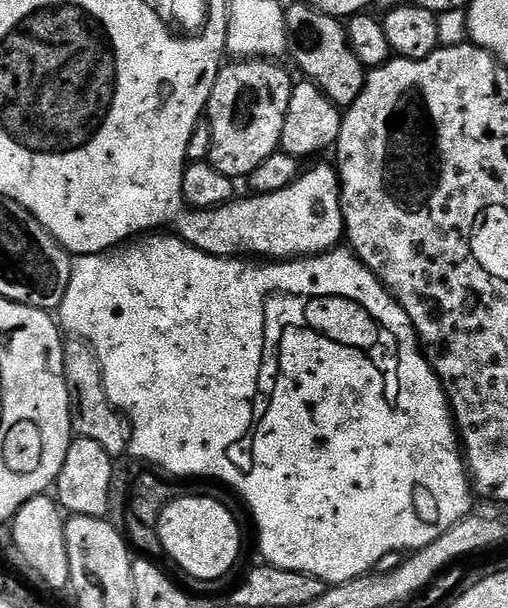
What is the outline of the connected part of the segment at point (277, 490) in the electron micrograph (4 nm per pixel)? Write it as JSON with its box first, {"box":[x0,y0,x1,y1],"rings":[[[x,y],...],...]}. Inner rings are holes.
{"box":[56,237,472,585],"rings":[[[146,237],[133,245],[126,245],[121,249],[111,249],[100,255],[77,256],[70,264],[68,293],[64,293],[62,306],[56,312],[57,318],[60,320],[61,330],[69,333],[75,339],[83,339],[94,350],[96,357],[100,357],[100,369],[104,377],[104,389],[108,393],[108,401],[114,408],[122,412],[132,428],[129,449],[131,456],[135,455],[136,458],[143,459],[146,463],[155,463],[156,466],[163,467],[163,469],[158,469],[161,469],[170,477],[178,477],[174,475],[199,475],[202,479],[219,479],[220,482],[227,483],[232,490],[239,491],[242,494],[243,501],[250,506],[250,511],[254,514],[254,523],[258,526],[258,547],[262,550],[263,557],[266,558],[263,560],[272,567],[311,575],[321,579],[327,585],[352,581],[361,575],[371,574],[377,568],[380,557],[388,557],[388,553],[413,553],[424,549],[428,545],[432,545],[432,541],[440,538],[452,525],[456,525],[460,520],[471,514],[472,488],[470,477],[458,438],[458,428],[454,425],[454,412],[451,411],[450,403],[446,400],[446,390],[442,387],[442,381],[437,373],[430,368],[430,363],[419,344],[418,334],[414,331],[408,313],[404,313],[401,305],[390,296],[386,286],[360,262],[353,251],[335,249],[321,255],[262,262],[247,261],[242,257],[223,257],[209,255],[203,251],[195,251],[177,237],[171,237],[171,239],[154,238],[158,237]]]}

